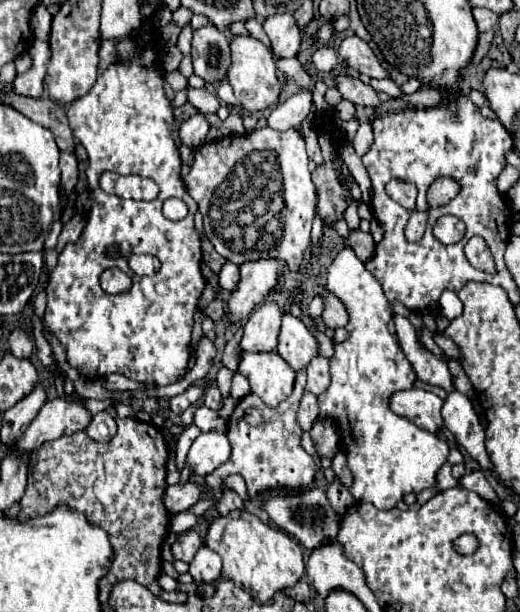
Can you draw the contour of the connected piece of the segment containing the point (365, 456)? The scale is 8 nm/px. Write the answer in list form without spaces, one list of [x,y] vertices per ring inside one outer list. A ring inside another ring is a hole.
[[[351,248],[341,250],[329,266],[327,290],[343,302],[349,314],[349,324],[345,326],[349,336],[345,342],[335,344],[329,360],[331,384],[319,396],[319,420],[333,420],[339,432],[341,448],[353,474],[353,498],[371,502],[379,510],[391,510],[405,494],[419,494],[437,484],[437,472],[447,462],[449,446],[445,438],[417,428],[389,406],[395,392],[413,388],[417,374],[401,350],[397,334],[387,330],[387,322],[393,316],[389,300]]]

